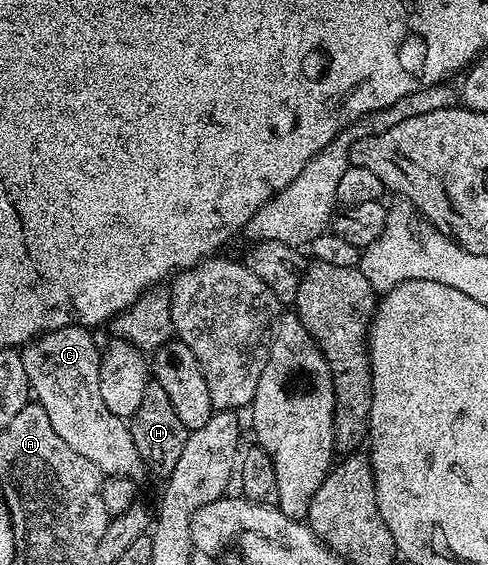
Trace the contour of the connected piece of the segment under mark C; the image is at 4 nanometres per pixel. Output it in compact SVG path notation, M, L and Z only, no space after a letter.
M61 327L55 331L43 331L37 339L31 339L29 343L21 348L20 354L24 361L24 373L30 382L30 389L33 398L44 409L44 413L48 413L48 421L52 421L52 429L56 429L56 433L60 433L60 437L72 449L76 449L76 453L80 453L80 457L88 457L88 461L92 461L92 465L96 465L96 469L102 471L103 476L108 475L126 475L128 478L135 481L141 481L145 475L148 475L148 468L142 462L140 453L136 449L136 441L132 441L132 433L128 426L127 420L116 417L116 413L108 413L108 405L104 405L104 397L100 397L100 361L102 360L100 354L100 347L94 344L94 339L89 330L84 327Z

